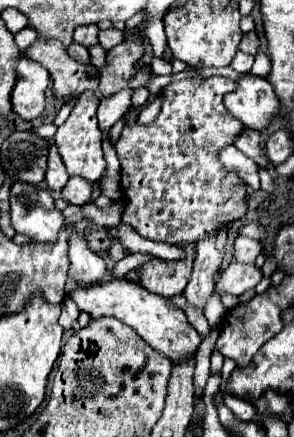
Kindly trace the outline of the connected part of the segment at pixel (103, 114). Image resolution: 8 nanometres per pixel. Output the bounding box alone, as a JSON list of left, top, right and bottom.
[98,88,133,144]

